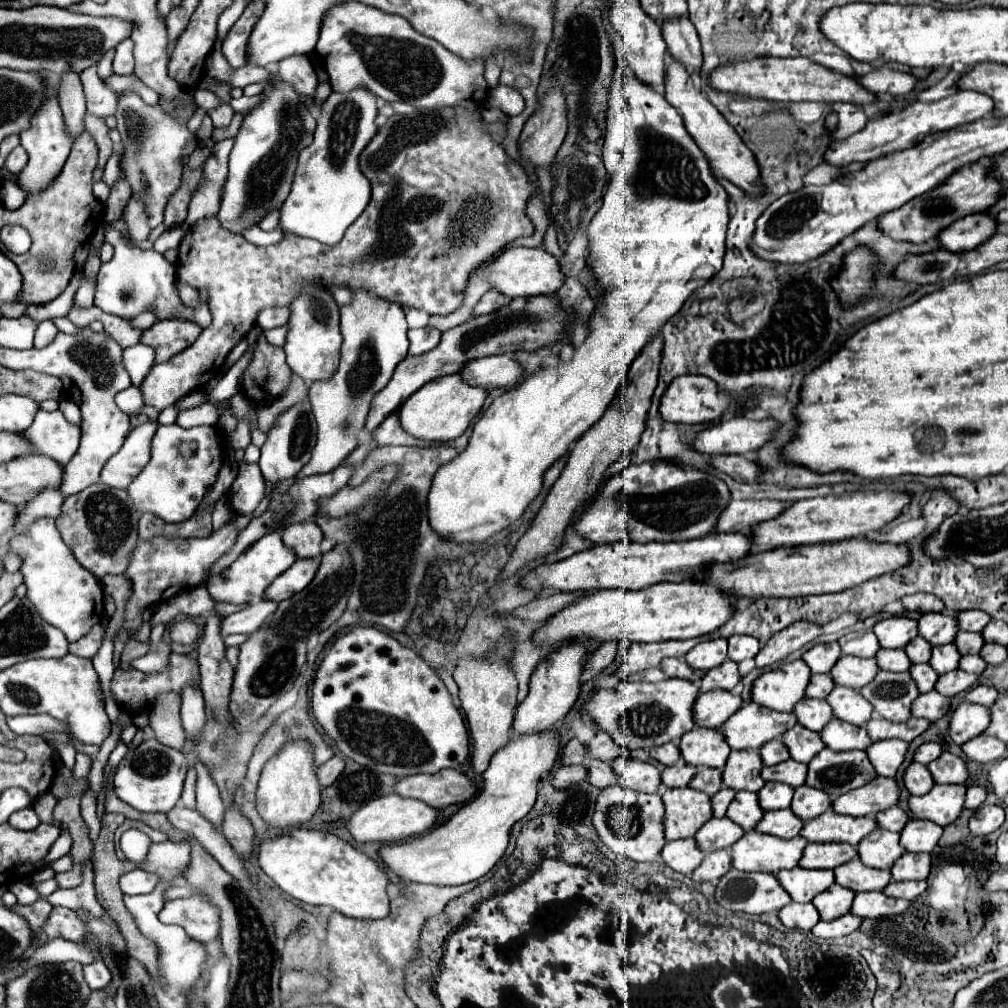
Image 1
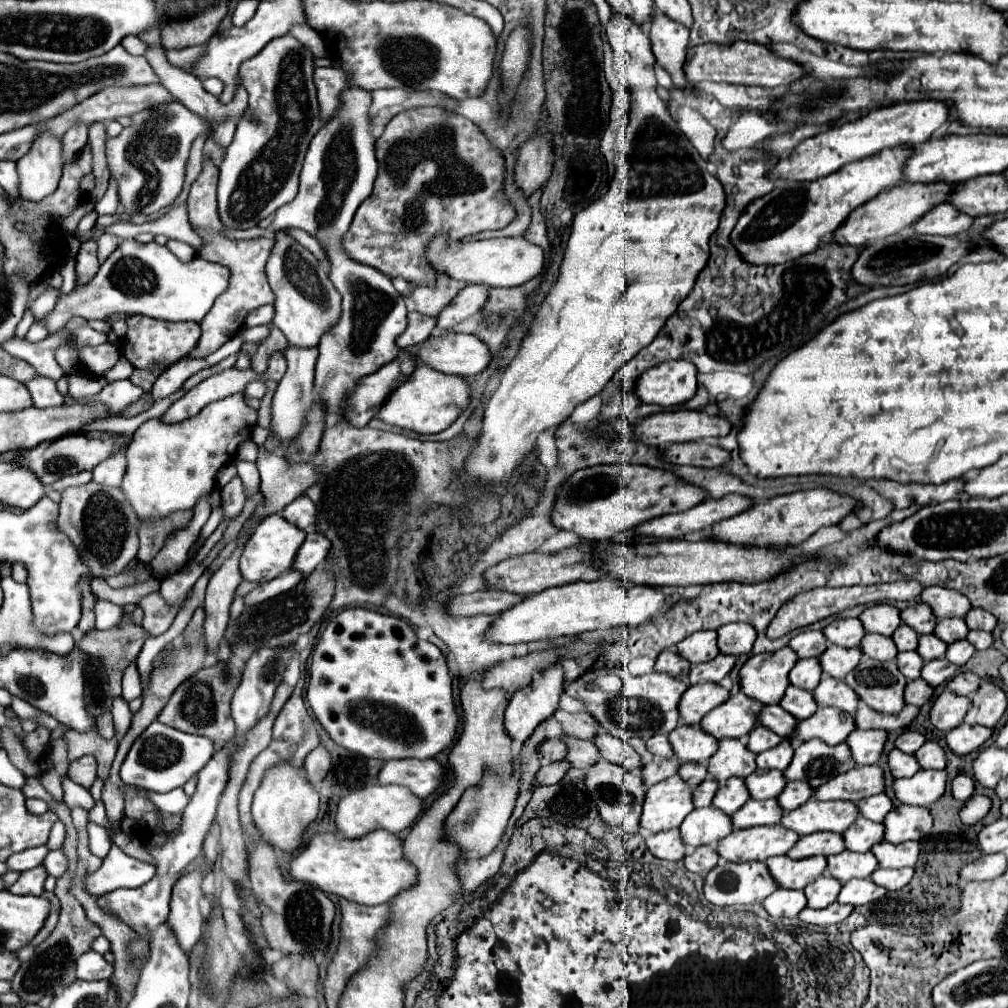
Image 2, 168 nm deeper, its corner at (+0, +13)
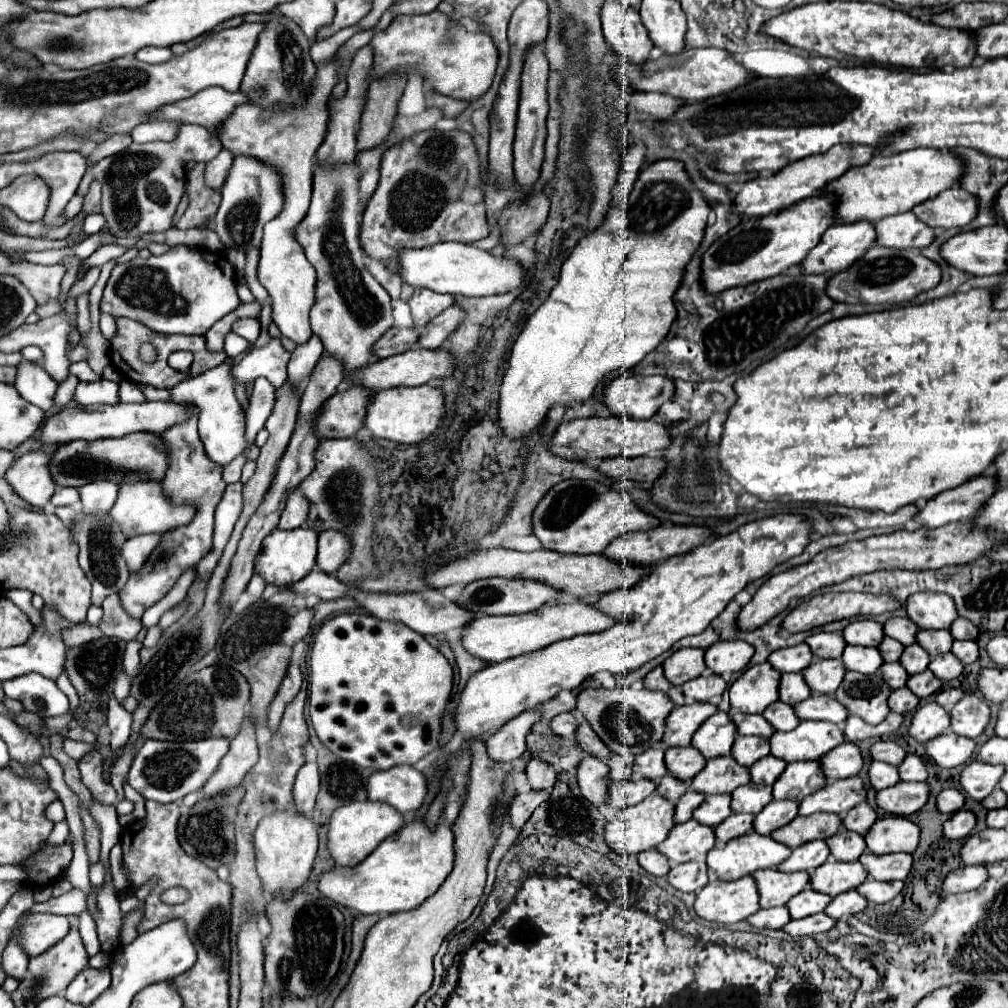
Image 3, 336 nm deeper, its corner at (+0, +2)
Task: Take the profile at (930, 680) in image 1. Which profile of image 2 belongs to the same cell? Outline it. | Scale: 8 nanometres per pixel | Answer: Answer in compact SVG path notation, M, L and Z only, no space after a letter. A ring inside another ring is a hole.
M916 651L898 653L896 663L898 663L898 669L902 671L902 675L904 675L906 679L910 679L910 681L920 677L920 669L922 669L922 665L924 665L924 661L918 657Z

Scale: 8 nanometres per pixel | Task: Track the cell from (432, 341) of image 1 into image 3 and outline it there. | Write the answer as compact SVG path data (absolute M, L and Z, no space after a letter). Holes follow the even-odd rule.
M390 328L376 344L374 354L378 358L390 358L394 354L402 354L418 344L420 330L416 328Z

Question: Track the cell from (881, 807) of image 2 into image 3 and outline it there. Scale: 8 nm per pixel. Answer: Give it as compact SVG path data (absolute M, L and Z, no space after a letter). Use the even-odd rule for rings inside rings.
M862 802L862 804L858 804L856 808L852 808L852 810L846 814L846 818L842 820L842 824L844 824L848 830L852 830L852 832L866 834L866 832L870 830L870 824L874 824L874 818L878 818L876 810L874 810L870 804Z

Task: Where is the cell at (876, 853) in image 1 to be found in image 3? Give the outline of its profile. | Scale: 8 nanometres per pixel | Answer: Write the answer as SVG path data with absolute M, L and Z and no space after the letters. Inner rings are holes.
M842 828L838 834L830 836L826 840L828 848L830 848L830 854L836 858L836 860L842 860L842 858L860 858L862 852L866 850L866 840L864 836L856 834L856 832L850 832L846 828Z

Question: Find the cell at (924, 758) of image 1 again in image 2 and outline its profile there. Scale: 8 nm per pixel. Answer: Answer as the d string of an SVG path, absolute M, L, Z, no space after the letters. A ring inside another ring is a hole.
M906 731L894 741L894 747L904 751L904 753L914 753L916 749L920 749L924 745L924 741L926 739L918 731Z

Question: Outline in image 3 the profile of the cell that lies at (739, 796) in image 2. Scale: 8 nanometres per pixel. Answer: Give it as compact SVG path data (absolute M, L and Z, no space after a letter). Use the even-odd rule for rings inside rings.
M706 796L706 800L694 810L694 820L706 826L718 826L732 814L730 796Z

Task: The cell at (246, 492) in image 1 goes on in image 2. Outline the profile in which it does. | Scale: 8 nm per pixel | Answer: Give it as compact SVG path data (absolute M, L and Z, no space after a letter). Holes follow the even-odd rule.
M234 477L230 483L222 487L222 505L220 507L224 511L224 521L236 517L242 511L244 501L246 501L246 495L244 495L242 481L240 477Z

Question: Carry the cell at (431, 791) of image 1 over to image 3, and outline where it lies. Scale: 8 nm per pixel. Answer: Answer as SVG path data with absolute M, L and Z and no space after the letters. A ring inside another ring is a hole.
M394 766L394 768L384 770L384 772L374 772L370 776L370 780L368 780L368 800L388 802L400 814L416 812L422 806L426 794L428 794L428 782L426 782L426 778L424 778L422 772L418 772L412 766Z

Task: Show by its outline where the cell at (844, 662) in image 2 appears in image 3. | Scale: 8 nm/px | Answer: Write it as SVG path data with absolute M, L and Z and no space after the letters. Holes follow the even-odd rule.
M814 660L806 670L802 670L808 686L816 694L834 694L842 684L846 666L842 660Z

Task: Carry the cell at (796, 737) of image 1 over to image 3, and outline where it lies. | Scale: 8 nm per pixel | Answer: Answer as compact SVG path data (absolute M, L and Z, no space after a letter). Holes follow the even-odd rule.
M732 714L732 720L738 728L740 736L766 736L770 738L776 730L770 728L770 722L766 722L764 716L758 714Z

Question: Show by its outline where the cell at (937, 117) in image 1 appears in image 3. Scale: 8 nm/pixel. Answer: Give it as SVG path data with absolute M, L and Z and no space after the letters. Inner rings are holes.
M838 144L838 148L830 148L826 156L808 156L806 160L796 160L794 164L788 164L786 168L782 168L782 172L764 174L746 182L746 186L734 198L732 210L738 214L748 214L748 216L766 216L766 214L778 212L780 208L792 206L794 202L820 194L834 178L842 176L852 166L868 164L872 156L874 152L870 152L870 148L846 148L846 144Z

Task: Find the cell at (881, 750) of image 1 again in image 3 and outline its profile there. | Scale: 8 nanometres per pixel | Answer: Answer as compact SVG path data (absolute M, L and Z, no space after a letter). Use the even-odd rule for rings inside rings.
M844 742L838 748L834 748L832 752L828 752L826 756L822 756L820 764L822 764L826 778L838 780L838 778L858 776L858 772L864 766L864 758L856 744Z

